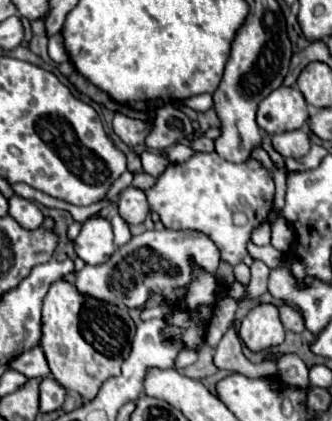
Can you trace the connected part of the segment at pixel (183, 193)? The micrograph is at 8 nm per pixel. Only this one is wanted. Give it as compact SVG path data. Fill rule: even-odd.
M195 153L189 161L183 163L171 163L155 181L155 185L147 191L147 199L151 205L151 211L155 211L161 217L161 223L165 229L181 231L201 231L217 243L217 249L221 251L221 261L227 261L229 265L239 265L243 257L247 255L247 243L251 241L251 233L255 227L267 221L275 195L275 185L269 171L257 161L249 159L249 163L229 163L221 159L217 153ZM239 215L245 217L245 223L239 225Z

